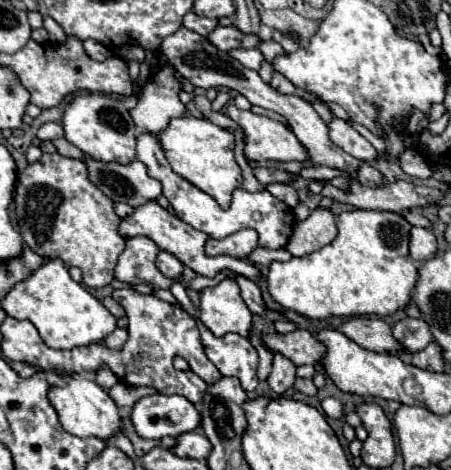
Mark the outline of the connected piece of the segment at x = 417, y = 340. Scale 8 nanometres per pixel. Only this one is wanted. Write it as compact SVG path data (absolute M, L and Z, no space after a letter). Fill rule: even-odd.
M403 318L403 320L399 320L393 326L393 334L395 332L409 332L399 340L401 340L401 346L411 354L423 350L433 340L433 336L429 332L429 326L421 318Z

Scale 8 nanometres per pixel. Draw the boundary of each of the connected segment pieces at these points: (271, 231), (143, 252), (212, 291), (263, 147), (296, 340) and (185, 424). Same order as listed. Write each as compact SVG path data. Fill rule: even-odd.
M139 134L137 136L137 160L141 160L147 170L149 176L157 178L163 182L163 194L169 200L169 204L173 206L175 214L191 224L195 230L207 232L211 238L225 238L231 236L233 232L239 232L243 228L253 228L259 232L259 244L263 248L285 248L295 218L293 218L293 210L289 206L285 206L281 200L277 200L271 192L263 190L263 192L247 192L243 188L237 188L233 192L233 202L229 210L221 210L221 206L205 192L201 192L197 186L189 184L189 180L185 180L183 176L177 176L177 172L173 172L173 168L169 168L169 162L165 160L165 150L161 148L161 144L157 144L157 138L151 134Z
M147 236L127 238L127 246L121 252L119 262L115 266L115 278L127 284L145 282L155 288L169 288L173 282L182 283L183 275L169 280L159 272L159 268L155 266L157 254L157 244L153 244L153 240L149 240Z
M225 278L221 284L201 292L199 318L215 336L227 332L249 336L253 328L253 314L245 306L239 284L233 278Z
M235 104L227 106L231 116L247 136L245 158L249 160L275 160L275 162L305 162L311 160L307 148L293 136L291 128L269 116L243 112Z
M295 330L291 334L273 334L265 336L263 344L275 352L281 352L297 366L317 364L325 356L325 344L309 330Z
M151 394L135 402L133 406L133 426L139 436L161 440L165 436L179 436L181 432L195 430L201 422L197 408L183 396L163 396ZM169 412L179 414L179 422L167 420Z

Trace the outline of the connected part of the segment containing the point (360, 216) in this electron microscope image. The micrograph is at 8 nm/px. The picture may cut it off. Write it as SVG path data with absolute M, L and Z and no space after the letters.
M341 212L339 234L331 244L303 258L271 262L269 292L279 304L307 318L389 316L407 306L417 282L417 266L409 258L409 230L411 224L395 212Z

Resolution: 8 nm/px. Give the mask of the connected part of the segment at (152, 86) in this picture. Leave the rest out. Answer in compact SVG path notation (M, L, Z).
M171 64L155 68L135 108L129 110L135 126L157 136L169 126L171 118L183 118L185 106L179 100L181 90L177 70Z

